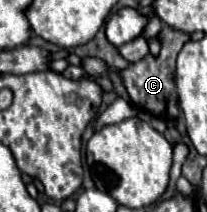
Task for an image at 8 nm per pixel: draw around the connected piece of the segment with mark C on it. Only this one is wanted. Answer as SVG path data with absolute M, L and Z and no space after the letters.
M163 27L159 33L159 41L161 41L159 55L147 53L141 61L131 63L129 67L119 71L121 81L127 89L133 105L139 111L149 113L151 117L157 117L163 121L175 121L179 117L181 109L179 109L179 99L177 99L177 89L175 89L175 59L187 39L189 39L189 35L185 35L181 31L173 31L171 27Z

